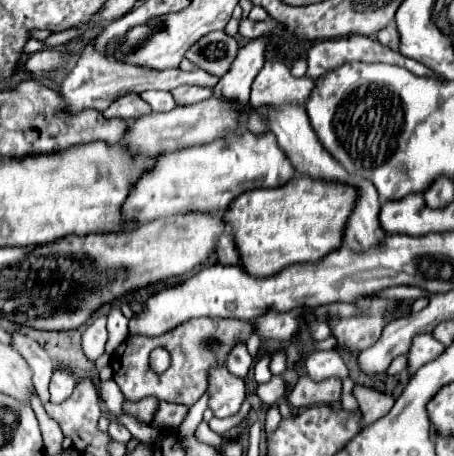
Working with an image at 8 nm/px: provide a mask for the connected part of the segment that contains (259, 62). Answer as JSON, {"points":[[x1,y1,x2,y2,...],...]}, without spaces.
{"points":[[265,34,265,38,251,40,243,48,239,48,239,54,231,66,231,70,221,78,221,82,215,88,215,96,223,100,237,100,237,102,249,102,249,90,259,74,259,70,265,64,265,48,269,44,271,36]]}

